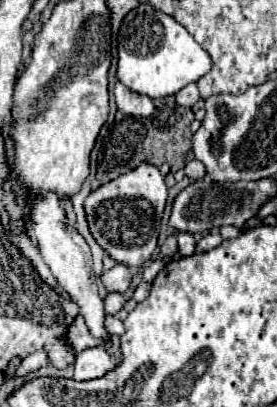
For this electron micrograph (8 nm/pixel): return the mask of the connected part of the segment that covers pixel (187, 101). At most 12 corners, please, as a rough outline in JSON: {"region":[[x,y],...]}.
{"region":[[197,83],[175,95],[183,107],[195,107],[201,99]]}

